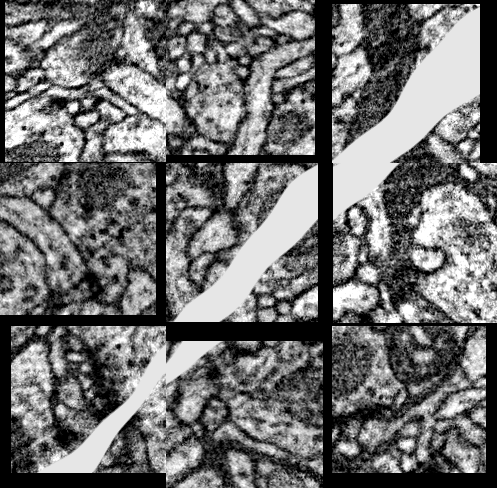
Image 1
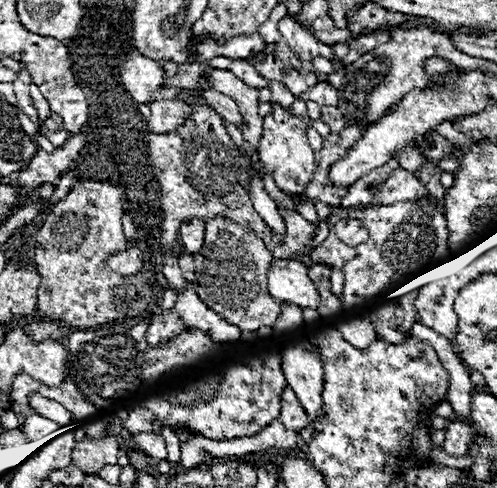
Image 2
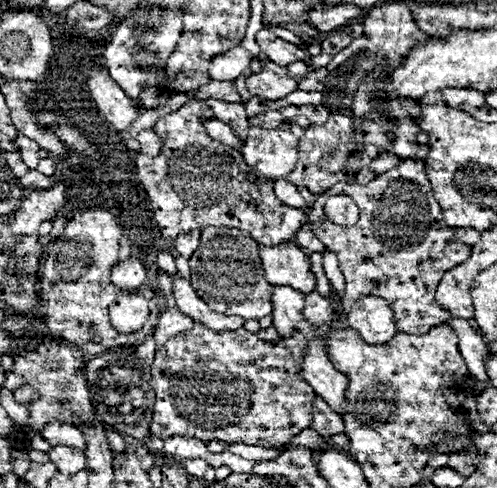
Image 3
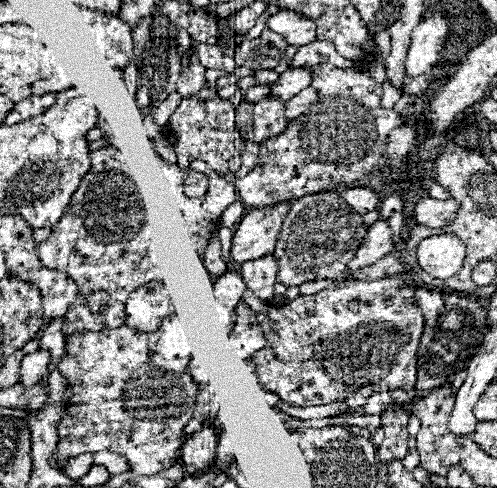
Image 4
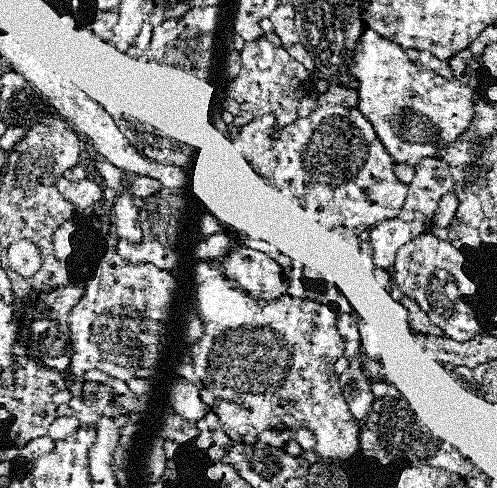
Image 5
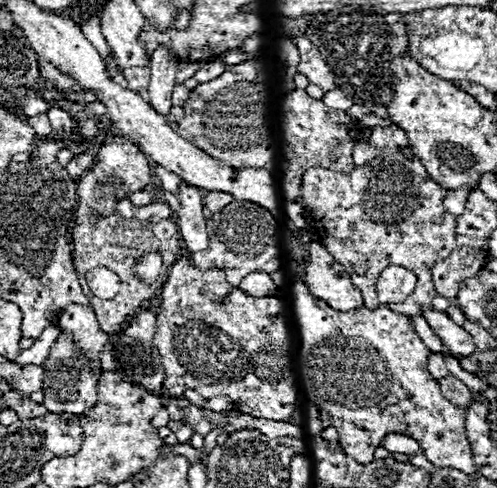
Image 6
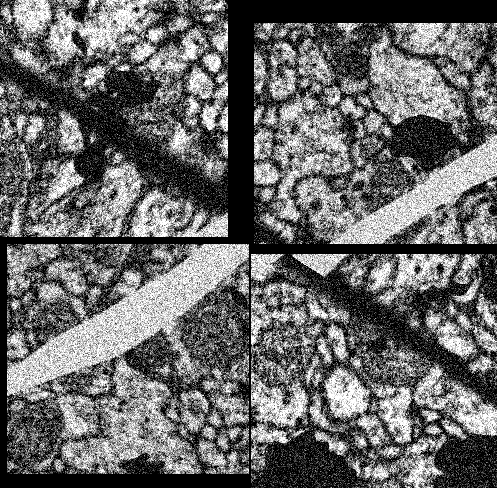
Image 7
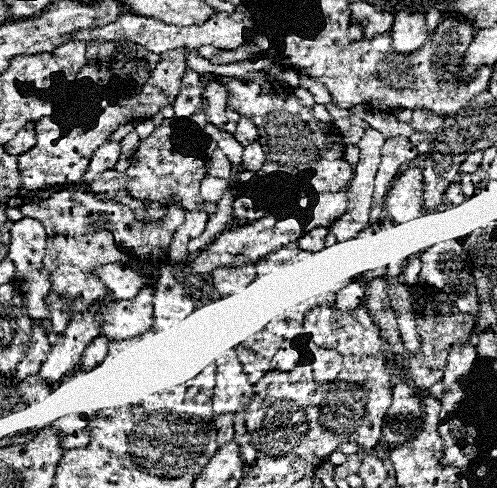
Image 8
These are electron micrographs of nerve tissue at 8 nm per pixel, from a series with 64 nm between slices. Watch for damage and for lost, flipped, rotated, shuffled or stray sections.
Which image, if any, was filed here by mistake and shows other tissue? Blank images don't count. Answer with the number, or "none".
none

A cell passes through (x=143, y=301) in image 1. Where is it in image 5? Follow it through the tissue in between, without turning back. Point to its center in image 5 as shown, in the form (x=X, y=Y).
(x=261, y=277)

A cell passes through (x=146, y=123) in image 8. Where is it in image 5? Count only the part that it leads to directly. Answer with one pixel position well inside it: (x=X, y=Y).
(x=299, y=53)

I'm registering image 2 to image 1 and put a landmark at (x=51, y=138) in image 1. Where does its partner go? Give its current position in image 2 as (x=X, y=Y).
(x=483, y=201)

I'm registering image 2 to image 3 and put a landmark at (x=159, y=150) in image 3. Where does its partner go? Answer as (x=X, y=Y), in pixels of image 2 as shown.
(x=169, y=124)

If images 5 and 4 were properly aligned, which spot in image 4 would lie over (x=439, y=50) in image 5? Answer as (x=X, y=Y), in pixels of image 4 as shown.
(x=20, y=97)

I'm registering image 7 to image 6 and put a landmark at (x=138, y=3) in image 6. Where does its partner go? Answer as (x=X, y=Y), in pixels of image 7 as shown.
(x=53, y=2)

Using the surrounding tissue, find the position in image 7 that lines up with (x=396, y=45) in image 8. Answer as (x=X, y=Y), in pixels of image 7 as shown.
(x=43, y=11)

